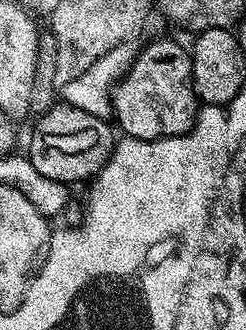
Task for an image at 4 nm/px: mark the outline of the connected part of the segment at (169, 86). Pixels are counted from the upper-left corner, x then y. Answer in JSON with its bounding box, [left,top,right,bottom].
[111,40,199,140]

